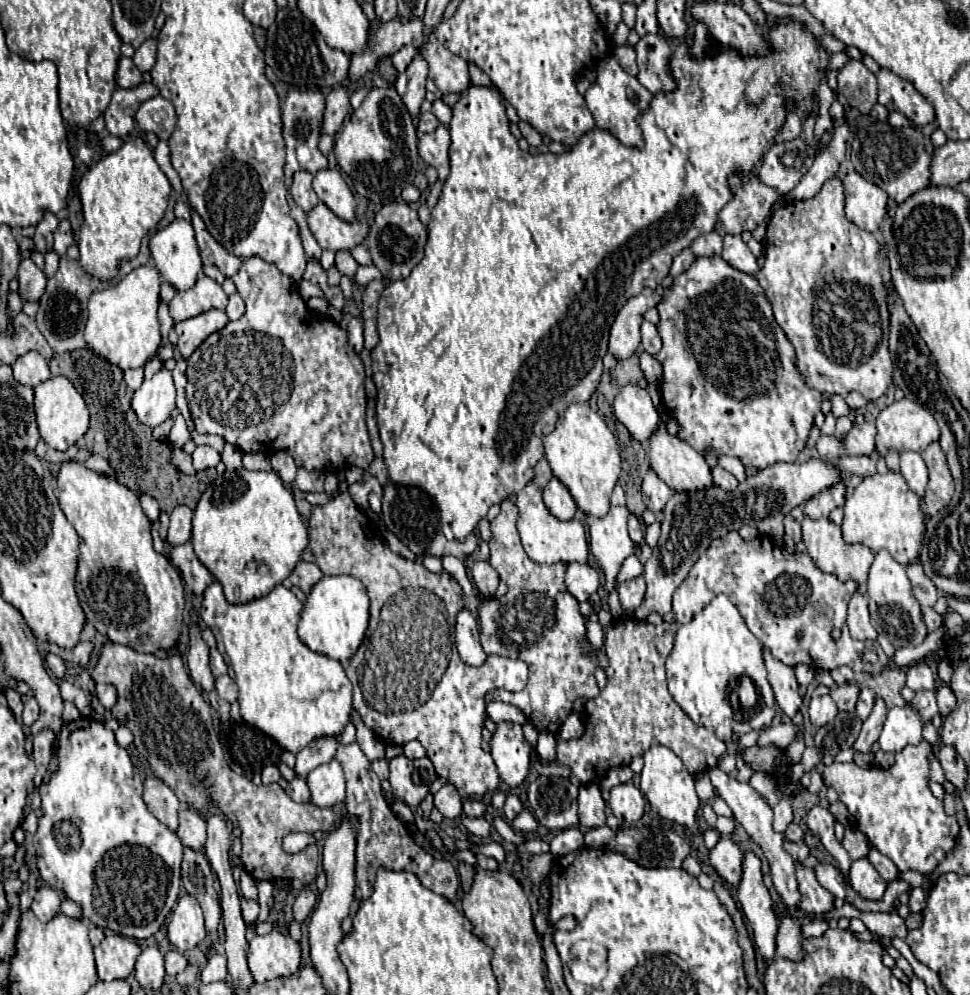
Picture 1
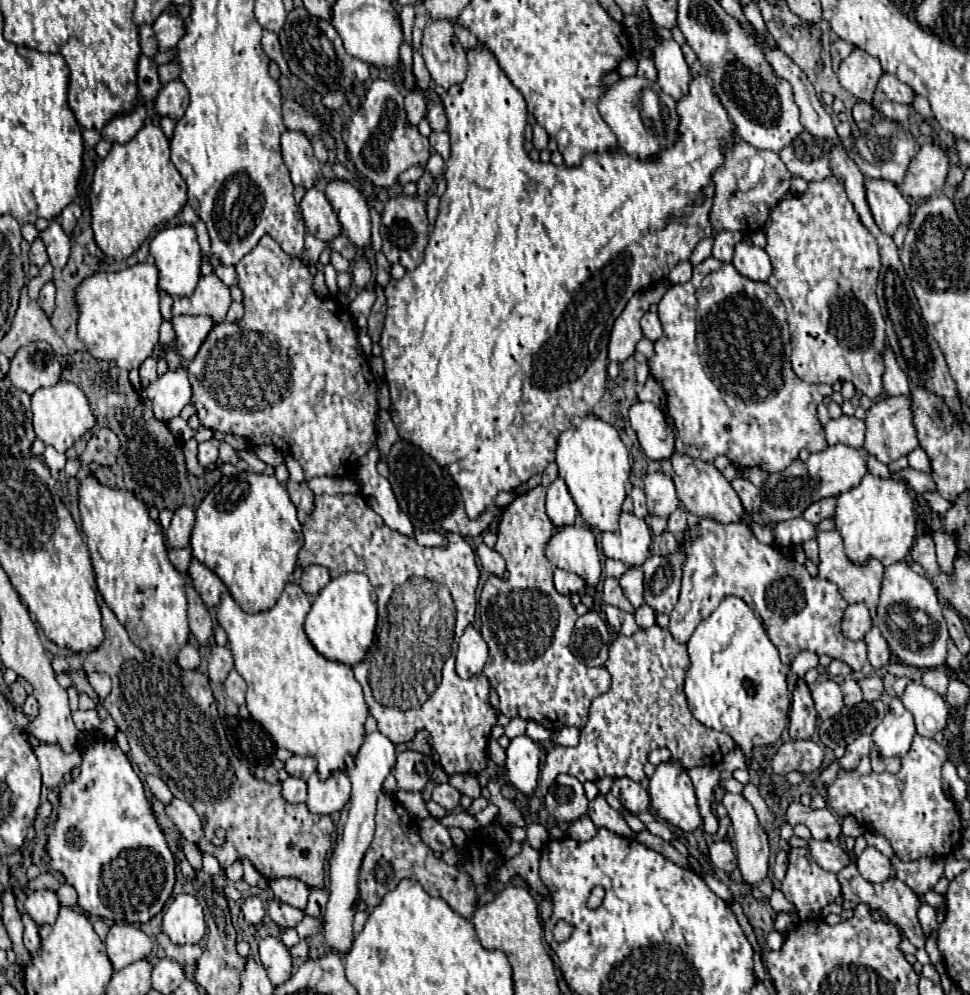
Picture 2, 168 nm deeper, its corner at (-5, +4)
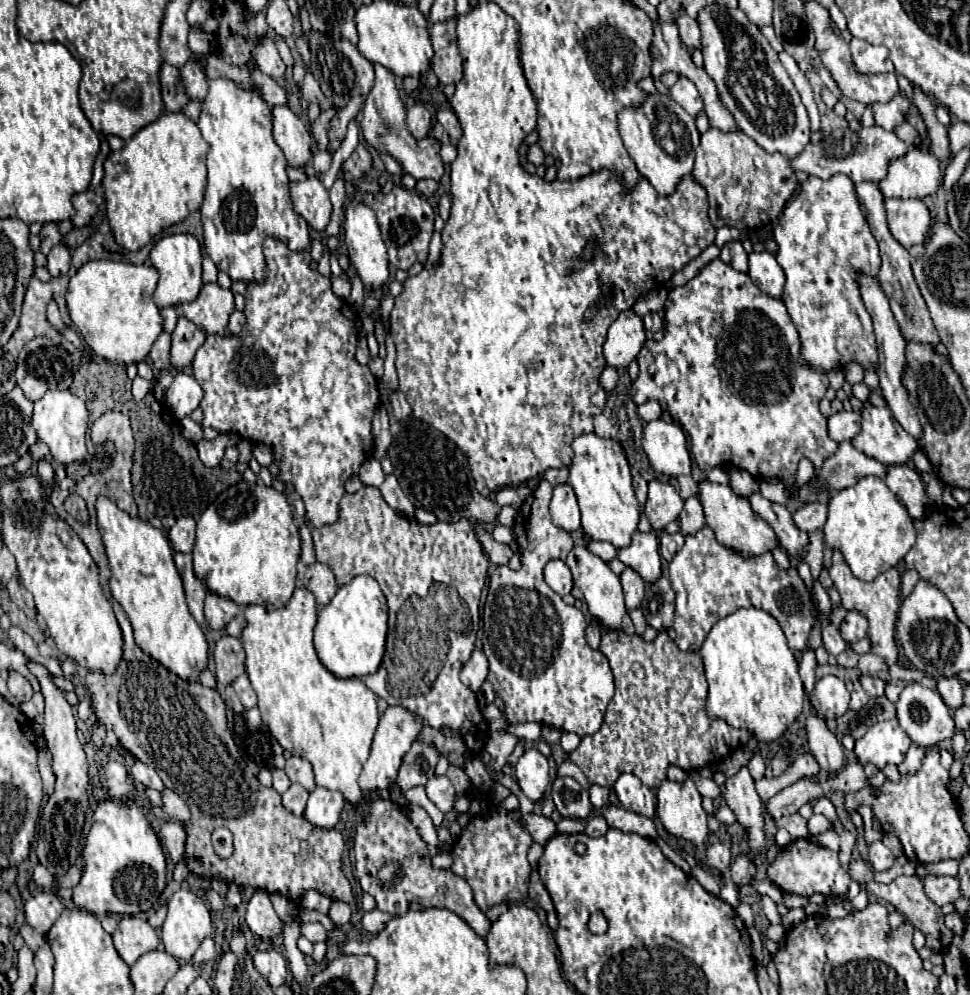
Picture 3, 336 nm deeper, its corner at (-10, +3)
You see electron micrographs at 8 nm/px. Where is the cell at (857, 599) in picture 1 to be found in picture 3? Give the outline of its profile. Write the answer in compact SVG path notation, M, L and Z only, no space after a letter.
M848 611L848 615L844 617L844 621L840 625L840 633L842 633L842 639L852 645L866 637L868 619L860 611Z

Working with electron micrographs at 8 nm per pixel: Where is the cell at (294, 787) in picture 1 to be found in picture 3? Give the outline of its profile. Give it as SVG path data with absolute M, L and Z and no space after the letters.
M292 783L288 787L286 793L282 793L282 803L284 807L294 813L294 815L302 815L304 813L304 807L306 807L306 801L308 801L308 791L300 785L300 783Z

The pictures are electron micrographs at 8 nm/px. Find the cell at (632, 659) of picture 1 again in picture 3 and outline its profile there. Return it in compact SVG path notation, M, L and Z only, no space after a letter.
M608 631L602 635L600 651L610 661L616 683L616 695L608 703L602 727L594 735L582 737L578 749L568 755L568 759L582 769L582 773L590 783L612 787L622 773L632 773L644 785L656 789L666 779L666 761L684 771L698 771L702 767L724 761L732 751L746 745L748 739L752 737L748 735L748 731L728 727L724 721L708 719L704 711L708 683L704 677L702 659L694 651L680 651L666 631L660 631L656 639L650 643L644 641L640 635L626 635L624 631Z

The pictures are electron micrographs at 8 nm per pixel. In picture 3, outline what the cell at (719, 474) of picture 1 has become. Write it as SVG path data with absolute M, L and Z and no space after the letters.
M752 493L748 497L748 501L750 501L752 509L774 529L780 547L786 549L790 557L796 557L796 559L804 557L804 545L808 543L808 533L802 533L794 525L790 509L764 499L760 493Z

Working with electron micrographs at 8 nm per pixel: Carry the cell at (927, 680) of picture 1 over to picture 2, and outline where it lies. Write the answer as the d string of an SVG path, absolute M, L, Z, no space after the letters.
M931 668L931 670L925 670L923 674L923 684L931 690L935 690L937 694L945 696L947 692L947 684L949 684L949 676L943 668Z

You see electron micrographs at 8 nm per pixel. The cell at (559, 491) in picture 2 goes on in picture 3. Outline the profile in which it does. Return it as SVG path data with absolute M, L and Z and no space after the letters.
M568 483L554 487L550 501L550 515L552 521L568 533L580 529L580 509L576 503L576 495Z

